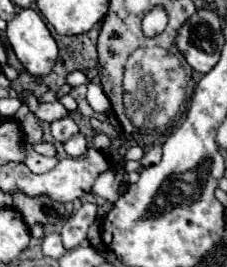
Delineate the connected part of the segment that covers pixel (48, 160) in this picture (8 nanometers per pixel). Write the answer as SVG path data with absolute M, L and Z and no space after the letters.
M23 143L23 151L25 151L25 165L35 173L47 173L57 165L57 157L39 155L29 143Z

